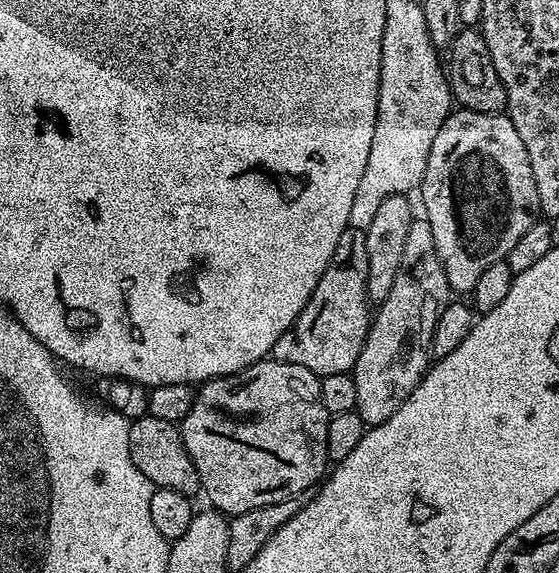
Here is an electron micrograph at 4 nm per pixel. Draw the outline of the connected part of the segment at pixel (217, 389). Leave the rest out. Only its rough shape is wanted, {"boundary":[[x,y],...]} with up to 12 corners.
{"boundary":[[263,360],[197,387],[180,423],[225,516],[328,470],[319,375]]}

